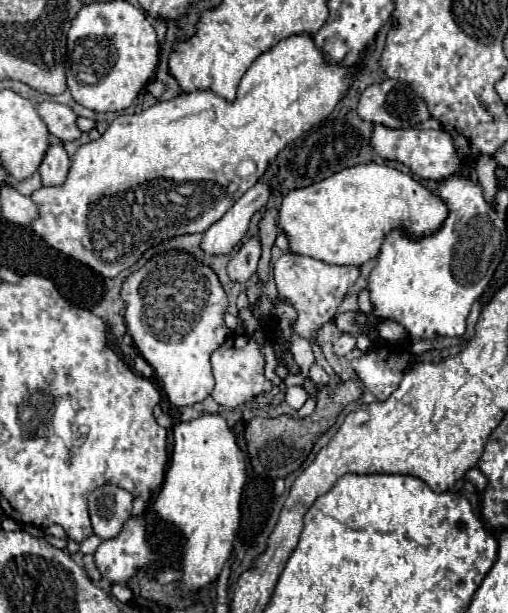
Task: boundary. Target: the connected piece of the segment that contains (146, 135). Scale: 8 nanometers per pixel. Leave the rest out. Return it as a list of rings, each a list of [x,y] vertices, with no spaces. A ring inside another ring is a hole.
[[[293,35],[255,59],[243,75],[233,103],[213,91],[195,91],[171,101],[155,103],[135,115],[119,115],[99,139],[89,141],[75,151],[63,185],[41,185],[31,193],[31,199],[39,209],[31,229],[51,247],[89,265],[103,277],[115,277],[133,267],[153,245],[187,233],[203,233],[219,221],[225,211],[257,183],[287,143],[301,137],[301,133],[309,131],[333,111],[337,101],[347,93],[351,77],[361,67],[363,65],[347,69],[327,63],[311,35]],[[101,255],[119,257],[115,261],[105,261]]]

